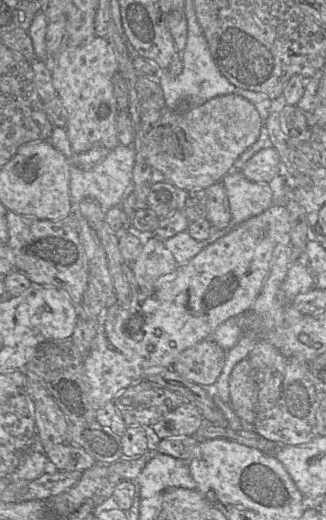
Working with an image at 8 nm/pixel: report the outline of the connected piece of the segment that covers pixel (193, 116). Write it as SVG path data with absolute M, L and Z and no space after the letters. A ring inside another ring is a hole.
M236 94L218 96L205 102L202 105L193 107L187 111L172 111L169 109L163 111L163 115L159 118L155 127L146 136L142 138L142 152L151 167L156 170L159 170L165 176L167 181L173 184L178 189L186 191L206 189L207 187L221 181L222 178L230 171L237 158L248 147L250 147L253 143L256 142L260 134L261 126L262 121L260 115L255 106L250 101Z

